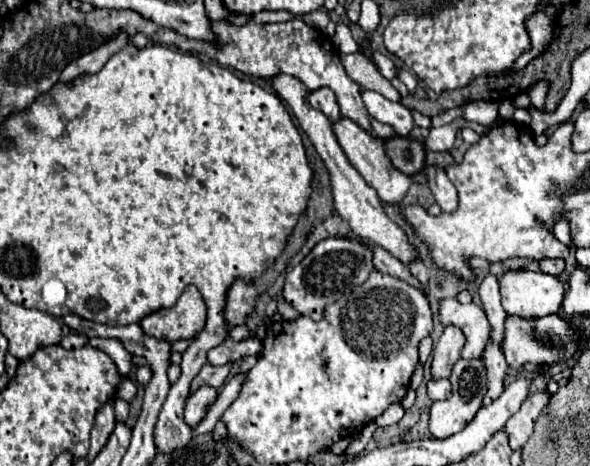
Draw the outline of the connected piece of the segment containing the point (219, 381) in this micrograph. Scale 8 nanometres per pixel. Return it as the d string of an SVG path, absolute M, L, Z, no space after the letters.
M232 362L224 364L224 366L212 366L212 364L204 364L204 368L198 372L198 376L192 380L190 392L196 392L200 386L208 384L212 388L220 388L224 384L224 380L228 378L230 370L232 370Z

